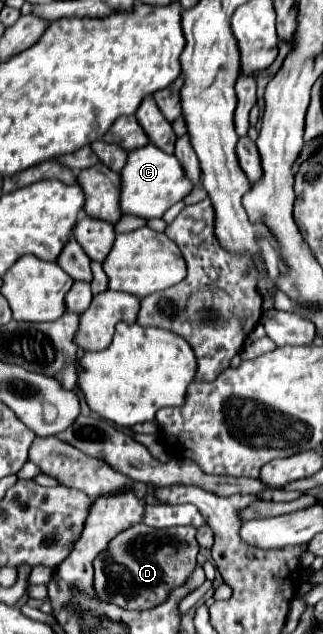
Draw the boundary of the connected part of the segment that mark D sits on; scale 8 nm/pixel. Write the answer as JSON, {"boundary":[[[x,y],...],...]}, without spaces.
{"boundary":[[[136,525],[122,531],[94,561],[94,589],[104,601],[116,603],[126,609],[150,609],[166,599],[166,593],[192,573],[196,567],[198,541],[196,529],[192,525],[170,527],[166,531],[156,531],[148,525]]]}

